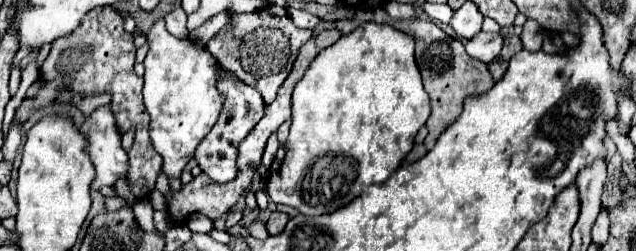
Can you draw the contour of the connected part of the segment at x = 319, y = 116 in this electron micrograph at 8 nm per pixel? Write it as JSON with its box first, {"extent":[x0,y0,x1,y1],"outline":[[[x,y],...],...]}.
{"extent":[267,22,431,216],"outline":[[[367,22],[365,26],[355,28],[353,32],[341,36],[333,46],[327,46],[327,50],[323,50],[321,54],[317,54],[317,58],[309,64],[309,70],[305,72],[305,76],[301,78],[301,82],[295,86],[293,90],[293,124],[291,124],[291,132],[289,132],[289,140],[285,144],[285,158],[279,166],[279,174],[271,176],[273,180],[267,180],[269,186],[269,196],[275,204],[287,204],[297,208],[301,214],[305,216],[317,216],[317,214],[329,214],[335,212],[339,208],[343,208],[345,204],[349,204],[355,196],[359,196],[367,186],[371,184],[381,184],[385,182],[401,164],[401,160],[409,154],[409,150],[413,148],[413,140],[419,132],[419,128],[427,122],[431,110],[429,110],[429,96],[423,90],[421,84],[421,74],[415,62],[415,42],[409,34],[395,30],[391,24],[377,24],[377,22]]]}

